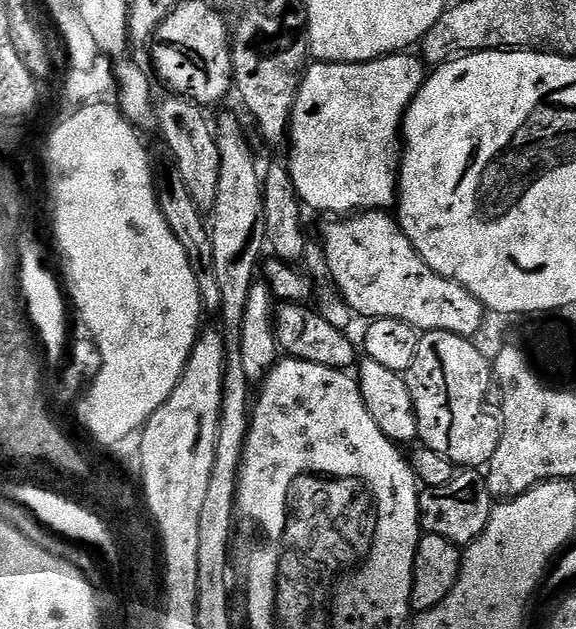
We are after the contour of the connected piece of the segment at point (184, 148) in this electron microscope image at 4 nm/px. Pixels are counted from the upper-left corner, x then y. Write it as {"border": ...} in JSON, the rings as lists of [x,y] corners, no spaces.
{"border":[[[168,95],[158,105],[158,130],[164,136],[172,157],[176,160],[175,172],[186,183],[186,189],[201,211],[211,210],[218,195],[218,179],[220,178],[220,152],[216,146],[216,135],[213,122],[203,108],[195,101],[179,95]]]}

